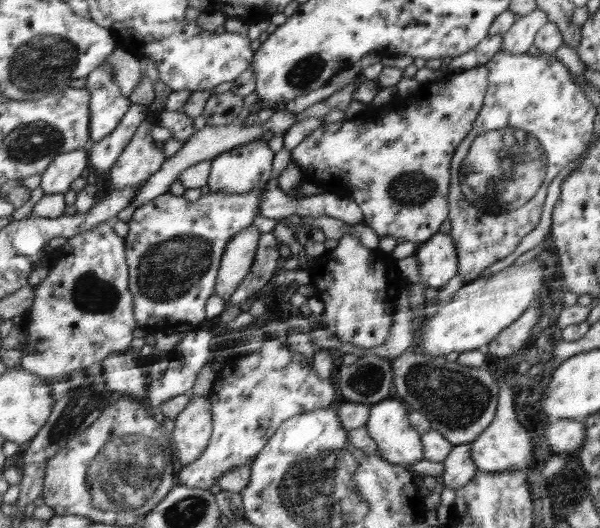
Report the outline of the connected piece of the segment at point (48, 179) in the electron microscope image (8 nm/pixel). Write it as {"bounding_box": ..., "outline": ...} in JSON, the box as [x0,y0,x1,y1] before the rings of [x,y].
{"bounding_box":[40,147,88,196],"outline":[[[85,147],[74,149],[74,151],[62,153],[57,156],[41,174],[40,189],[44,194],[54,196],[55,194],[65,194],[72,181],[78,179],[82,174],[82,169],[88,165],[88,153],[84,151]]]}

